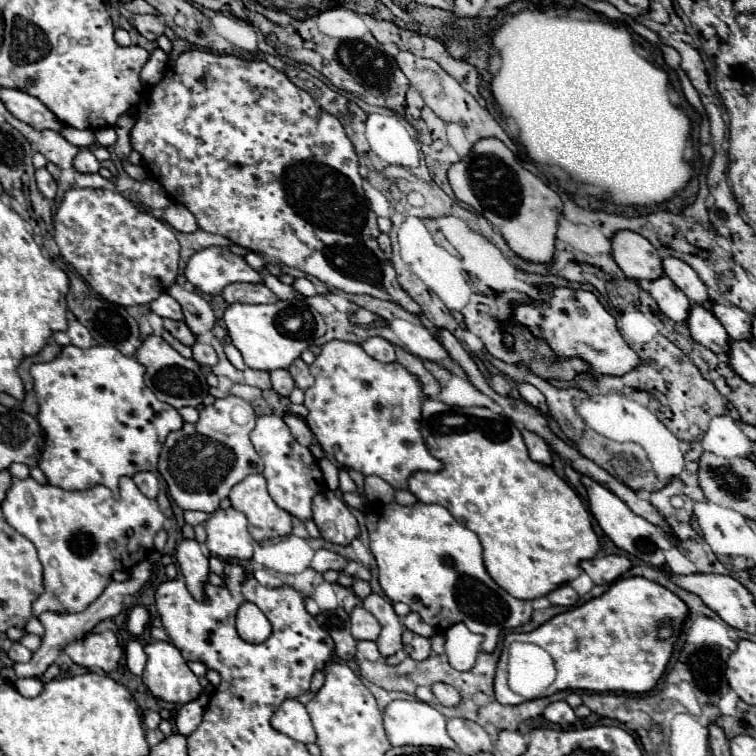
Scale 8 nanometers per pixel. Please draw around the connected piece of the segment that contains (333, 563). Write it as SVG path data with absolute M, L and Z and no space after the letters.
M317 550L313 560L311 560L311 568L317 572L327 572L327 570L343 570L347 564L347 560L331 550Z

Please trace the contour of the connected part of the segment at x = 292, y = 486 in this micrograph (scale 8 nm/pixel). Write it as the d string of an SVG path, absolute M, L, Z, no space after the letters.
M269 414L269 416L259 416L257 424L251 432L251 442L257 450L257 454L261 456L265 470L263 476L267 480L267 490L269 496L275 500L275 504L279 508L283 508L285 512L289 512L291 516L299 518L299 520L309 520L311 518L311 500L315 494L323 492L325 480L319 468L319 462L315 460L315 456L309 452L309 448L301 446L289 432L287 424L283 422L281 416Z

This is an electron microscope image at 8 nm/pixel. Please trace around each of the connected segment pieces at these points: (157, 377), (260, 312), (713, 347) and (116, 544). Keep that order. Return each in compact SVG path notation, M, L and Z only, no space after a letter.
M157 334L147 336L145 342L141 344L141 348L135 352L135 360L145 366L145 384L161 402L171 404L173 408L199 406L203 402L203 398L207 396L209 386L201 374L201 366L195 360L183 358L161 336L157 336Z
M279 300L275 304L231 304L223 316L227 334L243 354L243 360L253 370L289 368L315 342L315 316L303 300Z
M695 304L691 308L687 326L689 326L695 342L699 342L701 346L709 348L715 354L729 354L729 350L731 350L729 336L713 312Z
M123 476L123 478L121 478L121 498L119 498L119 500L115 500L115 498L111 496L111 490L109 490L107 486L95 486L95 488L89 488L89 490L63 490L63 488L57 488L57 486L51 486L51 484L41 486L41 484L37 484L33 478L27 478L27 480L15 478L13 484L11 484L11 488L9 488L9 492L7 492L5 502L1 504L1 510L3 510L5 520L7 520L19 534L23 534L25 538L29 538L29 540L35 544L37 556L39 556L41 566L43 566L43 588L45 588L45 594L41 594L41 596L35 600L35 604L33 604L33 616L35 616L35 618L37 618L39 614L47 612L47 610L53 610L53 612L81 612L83 608L87 608L95 598L99 598L99 594L103 592L103 588L111 582L111 574L113 574L115 570L129 570L129 568L137 566L139 562L143 562L143 560L153 552L153 538L155 538L155 534L161 530L161 526L163 526L163 522L165 522L165 516L163 516L163 512L159 510L157 502L151 500L151 498L147 498L147 496L143 496L143 494L139 492L139 488L135 486L135 482L133 482L129 476Z

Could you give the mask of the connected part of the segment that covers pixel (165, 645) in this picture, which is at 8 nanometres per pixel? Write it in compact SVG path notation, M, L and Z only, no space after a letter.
M169 642L147 644L145 654L147 654L147 666L141 674L141 682L153 694L153 698L171 702L171 704L189 704L201 696L203 688L199 684L199 678L189 670L187 662L183 660L183 656L179 654L179 650L173 644L169 644Z

